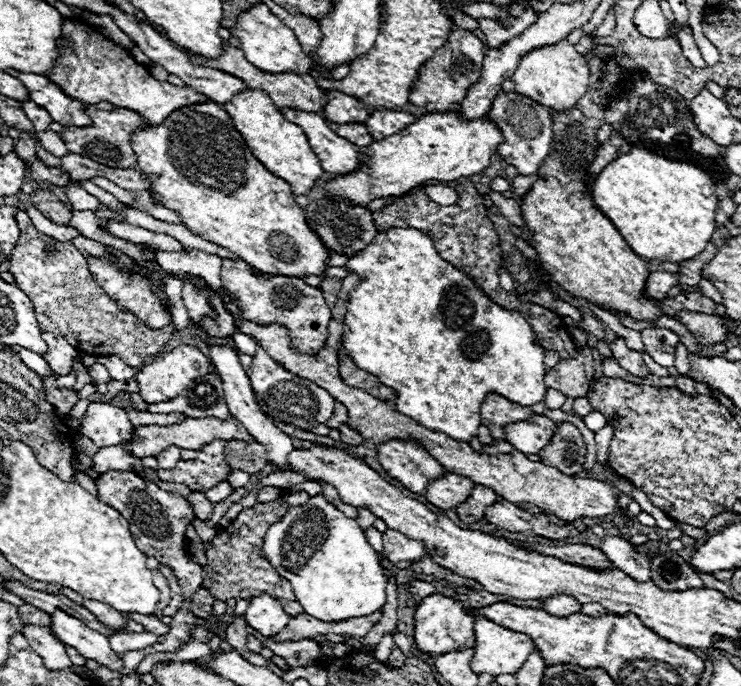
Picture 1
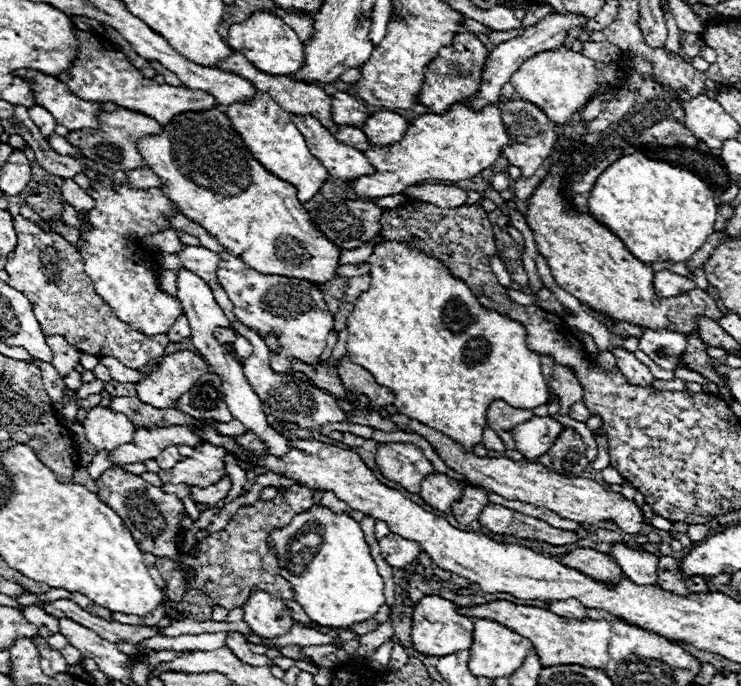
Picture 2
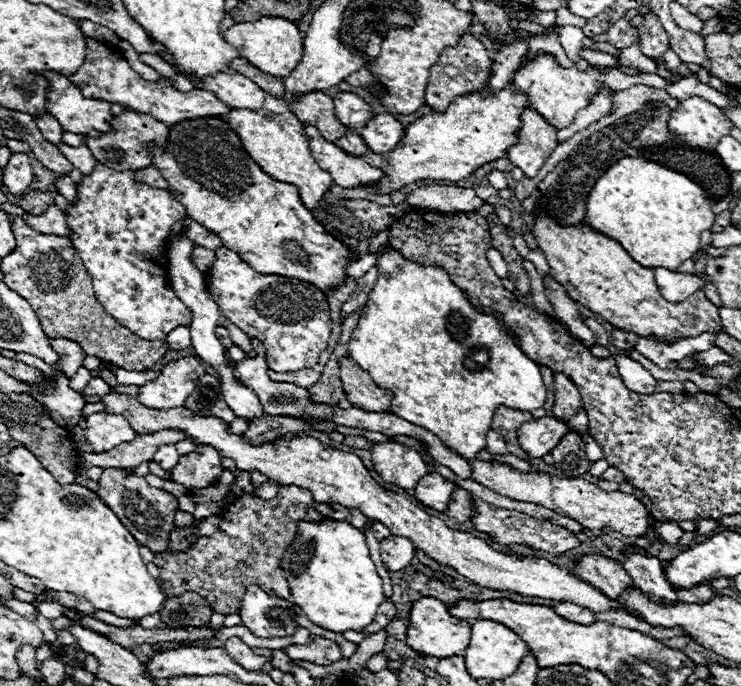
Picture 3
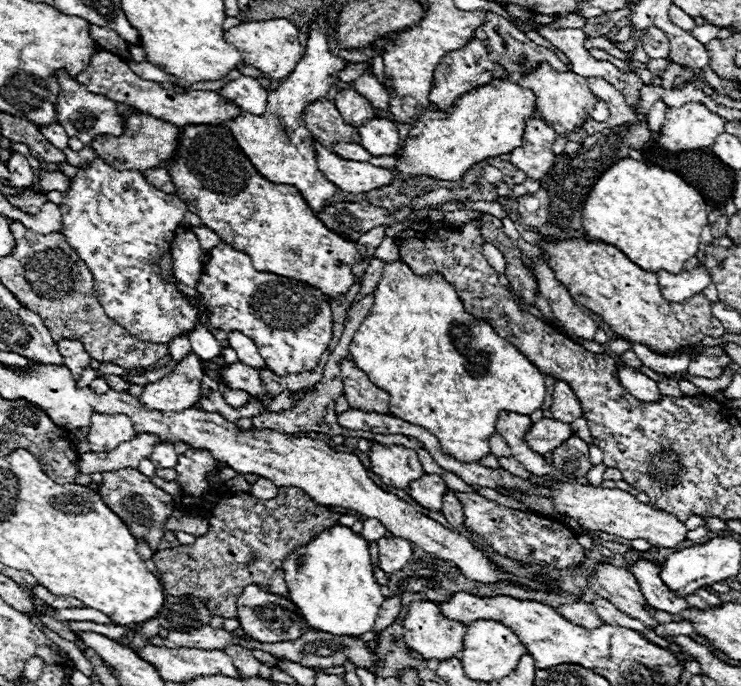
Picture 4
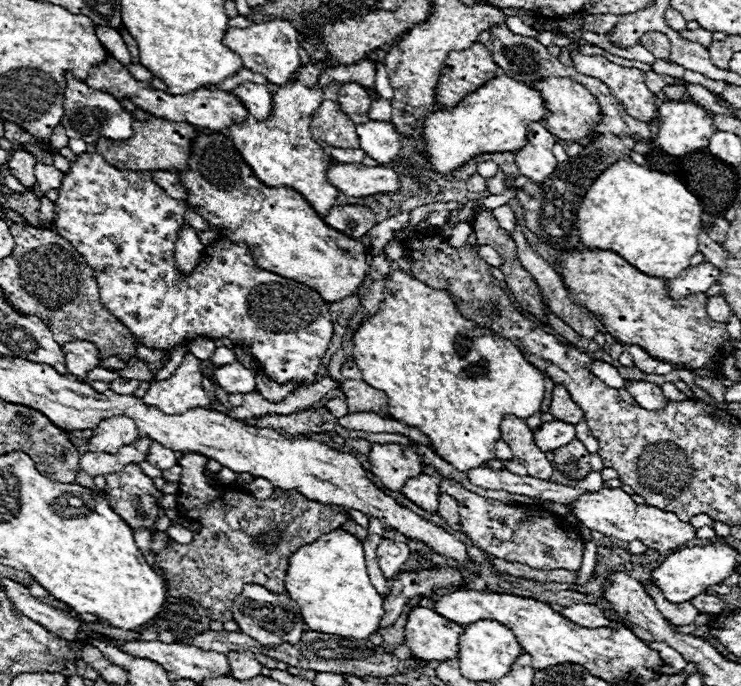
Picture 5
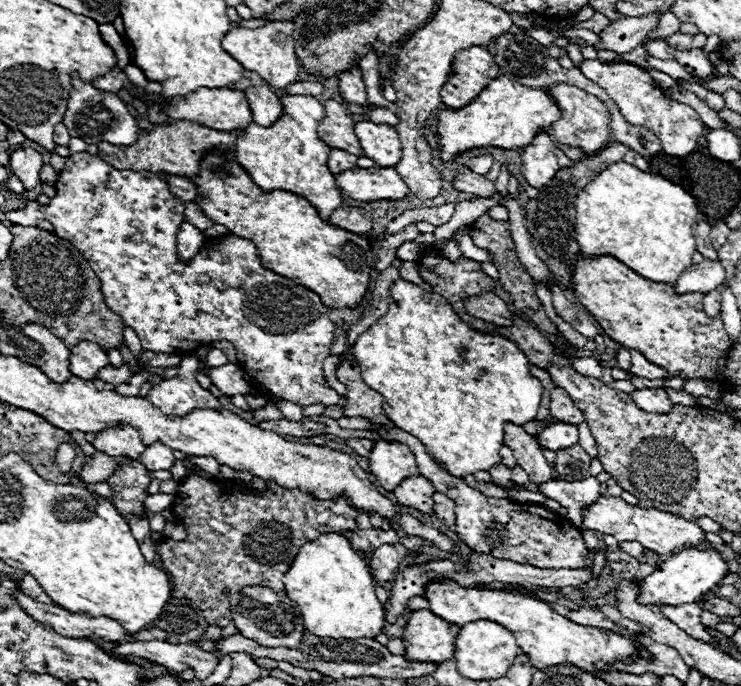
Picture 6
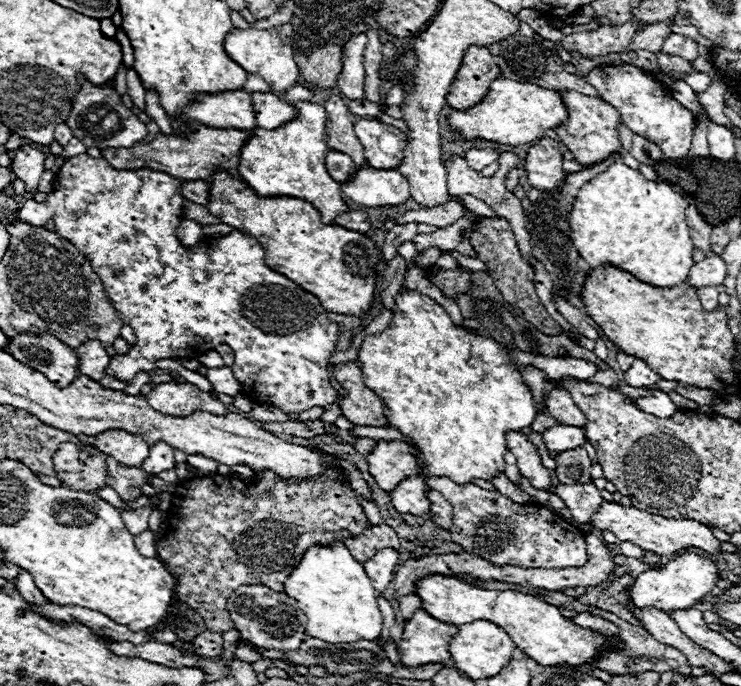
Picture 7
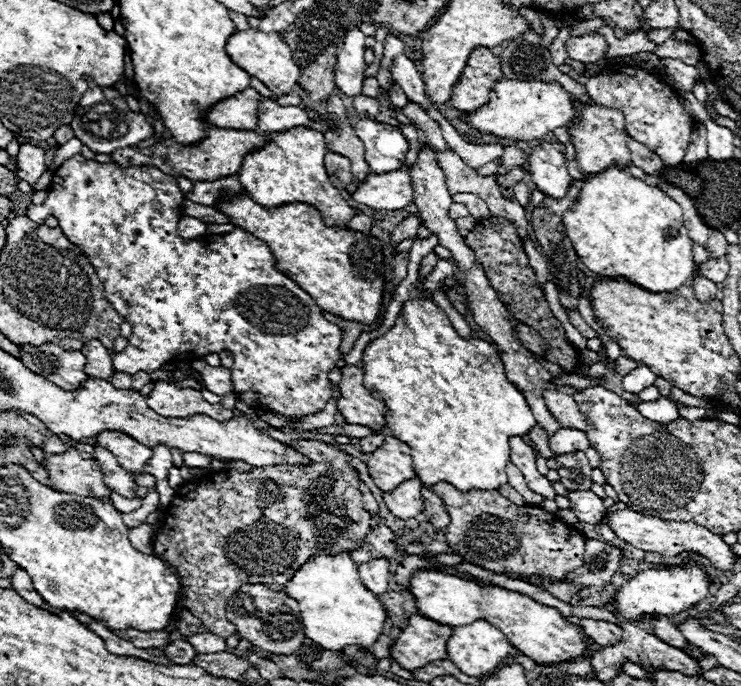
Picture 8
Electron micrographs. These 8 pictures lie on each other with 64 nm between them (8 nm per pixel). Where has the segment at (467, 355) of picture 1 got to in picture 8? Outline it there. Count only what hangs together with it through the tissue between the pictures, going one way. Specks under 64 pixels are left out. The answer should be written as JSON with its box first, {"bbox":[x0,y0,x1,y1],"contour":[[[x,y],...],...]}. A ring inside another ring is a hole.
{"bbox":[362,300,536,492],"contour":[[[410,300],[404,304],[396,324],[366,346],[362,366],[364,386],[386,406],[386,426],[390,434],[414,450],[414,472],[424,486],[432,488],[434,482],[450,482],[458,490],[484,492],[508,484],[508,440],[528,434],[536,426],[536,420],[524,396],[506,380],[500,354],[490,342],[460,338],[448,316],[436,304],[430,300]]]}

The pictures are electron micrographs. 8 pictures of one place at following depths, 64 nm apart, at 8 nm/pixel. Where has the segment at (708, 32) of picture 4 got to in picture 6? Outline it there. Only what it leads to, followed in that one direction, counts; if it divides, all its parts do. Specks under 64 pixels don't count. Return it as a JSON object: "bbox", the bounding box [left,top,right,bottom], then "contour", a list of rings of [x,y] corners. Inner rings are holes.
{"bbox":[666,32,706,50],"contour":[[[676,32],[676,34],[672,34],[666,42],[668,42],[668,46],[672,46],[674,50],[692,50],[692,48],[700,48],[700,46],[704,46],[706,36],[704,36],[704,34],[688,36],[688,34]]]}

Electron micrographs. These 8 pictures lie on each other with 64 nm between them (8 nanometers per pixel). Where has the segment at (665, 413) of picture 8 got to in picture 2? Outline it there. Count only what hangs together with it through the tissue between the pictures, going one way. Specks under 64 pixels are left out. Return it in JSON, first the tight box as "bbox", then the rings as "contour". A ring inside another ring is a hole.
{"bbox":[612,348,654,386],"contour":[[[614,348],[612,350],[614,358],[616,358],[616,366],[622,372],[622,376],[632,384],[632,386],[652,386],[654,376],[650,374],[650,370],[628,350],[624,348]]]}

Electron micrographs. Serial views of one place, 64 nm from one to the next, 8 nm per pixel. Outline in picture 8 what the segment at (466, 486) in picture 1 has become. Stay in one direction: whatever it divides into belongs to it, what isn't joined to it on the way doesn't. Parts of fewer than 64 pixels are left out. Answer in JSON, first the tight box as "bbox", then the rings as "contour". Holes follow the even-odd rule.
{"bbox":[384,478,424,518],"contour":[[[412,478],[408,482],[402,482],[398,488],[394,488],[392,492],[384,492],[384,504],[386,508],[396,516],[396,518],[414,518],[424,510],[424,500],[420,494],[422,484],[418,482],[418,478]]]}

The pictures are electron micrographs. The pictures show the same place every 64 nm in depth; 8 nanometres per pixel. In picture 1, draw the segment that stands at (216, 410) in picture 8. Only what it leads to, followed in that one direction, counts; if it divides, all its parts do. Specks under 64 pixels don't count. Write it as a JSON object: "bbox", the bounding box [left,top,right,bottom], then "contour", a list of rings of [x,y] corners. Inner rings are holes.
{"bbox":[136,344,212,404],"contour":[[[180,344],[176,346],[172,352],[166,352],[158,358],[154,358],[152,364],[146,364],[142,366],[142,370],[136,374],[136,382],[140,386],[138,394],[142,396],[144,402],[148,404],[158,404],[158,402],[168,402],[172,398],[176,398],[178,394],[182,394],[186,390],[186,386],[202,376],[202,374],[208,374],[212,368],[210,360],[194,346],[188,346],[188,344]]]}

